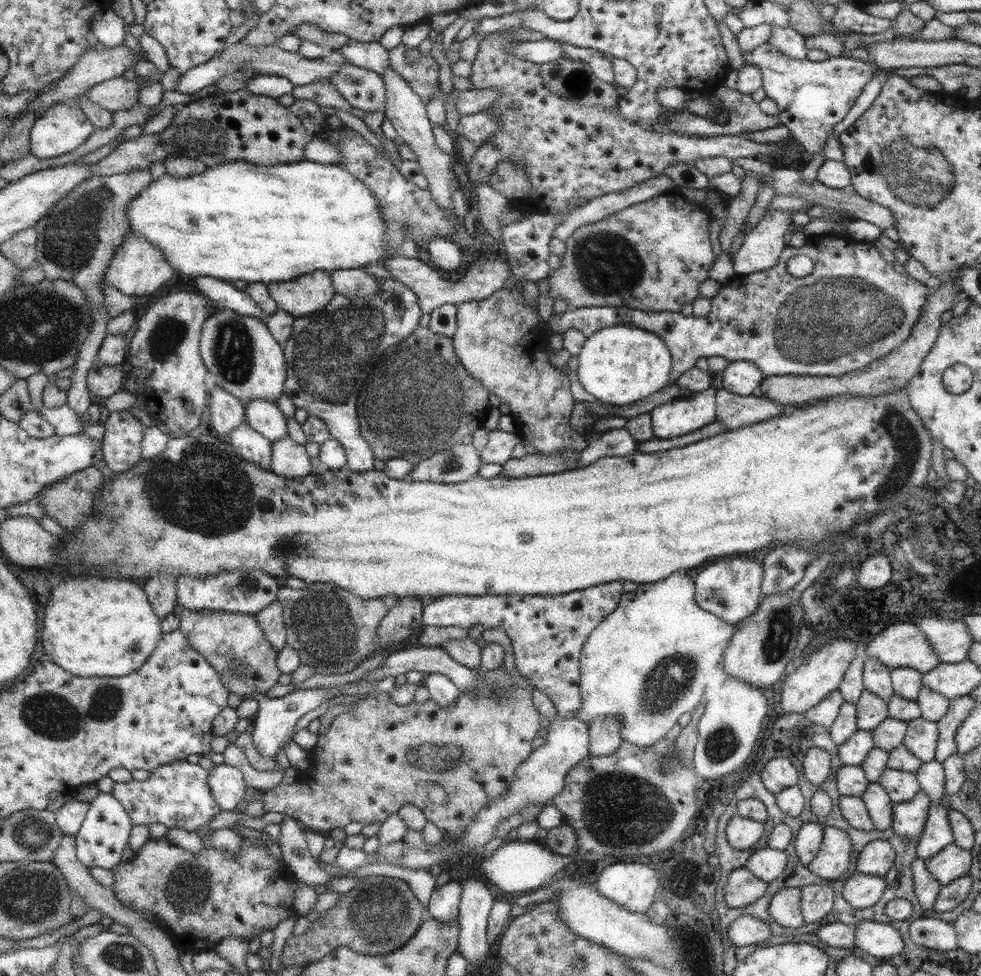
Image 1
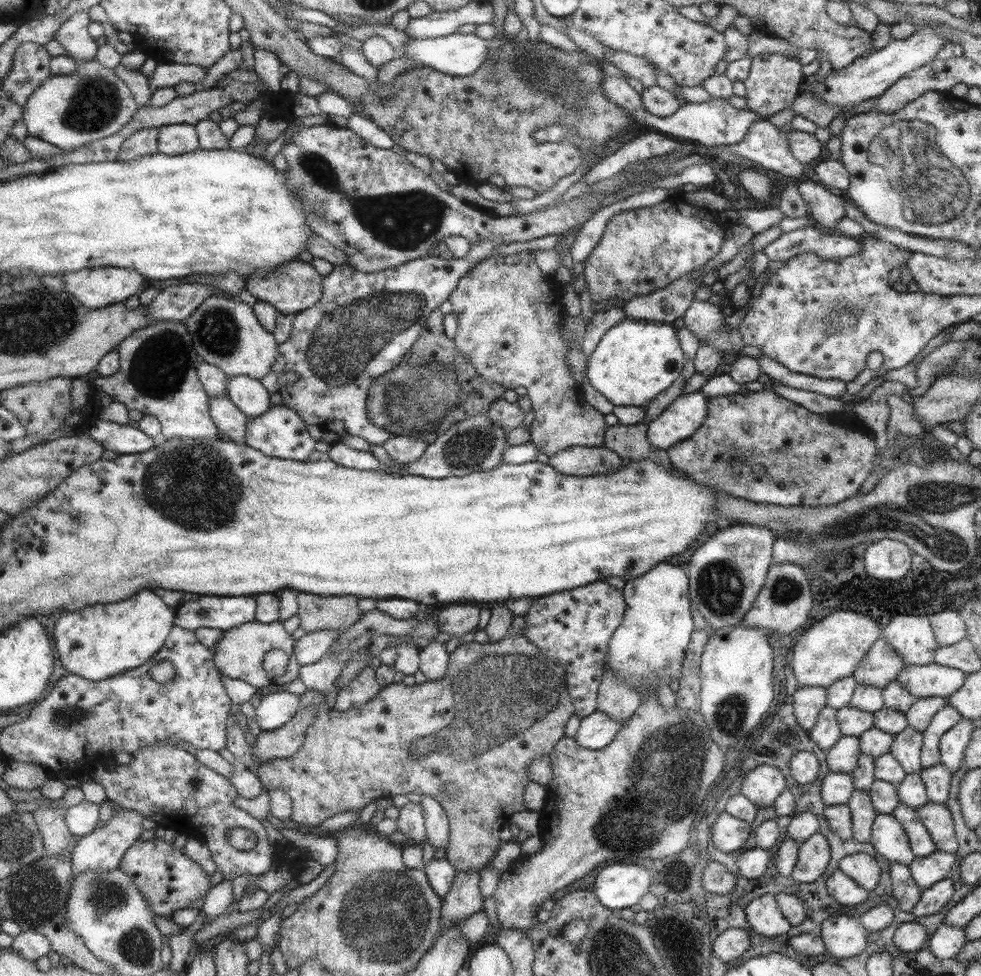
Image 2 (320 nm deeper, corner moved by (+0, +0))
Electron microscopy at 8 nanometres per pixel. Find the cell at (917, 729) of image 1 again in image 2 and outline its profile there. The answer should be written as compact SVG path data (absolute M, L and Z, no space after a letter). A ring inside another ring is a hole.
M910 726L894 735L888 753L894 756L905 775L919 773L922 770L920 767L921 745L921 733L913 730Z

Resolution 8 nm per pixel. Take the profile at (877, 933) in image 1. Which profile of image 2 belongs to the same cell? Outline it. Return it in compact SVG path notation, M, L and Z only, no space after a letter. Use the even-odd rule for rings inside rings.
M831 916L823 920L816 932L824 944L825 958L848 959L865 948L868 932L858 920L848 916Z

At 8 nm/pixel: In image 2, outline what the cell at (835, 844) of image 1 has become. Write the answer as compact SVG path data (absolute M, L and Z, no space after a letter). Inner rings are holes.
M813 834L799 845L790 877L797 883L813 882L824 872L830 858L828 840L821 834Z

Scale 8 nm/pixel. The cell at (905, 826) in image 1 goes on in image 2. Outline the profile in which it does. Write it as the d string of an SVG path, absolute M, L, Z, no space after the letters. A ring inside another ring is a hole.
M877 814L870 829L868 844L885 860L905 865L912 861L914 855L909 847L909 838L892 815Z

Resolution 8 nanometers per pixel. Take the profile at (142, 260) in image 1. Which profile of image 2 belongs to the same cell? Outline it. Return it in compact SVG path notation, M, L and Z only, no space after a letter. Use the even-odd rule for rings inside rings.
M87 268L62 275L64 290L89 309L123 303L145 290L145 280L133 268Z

